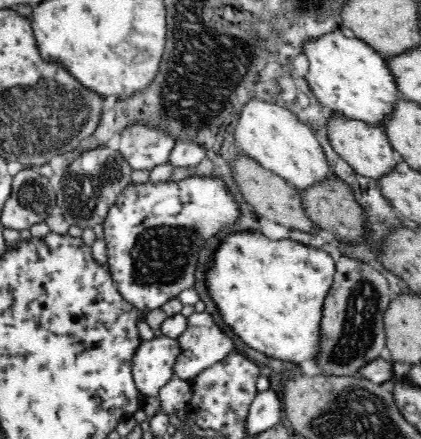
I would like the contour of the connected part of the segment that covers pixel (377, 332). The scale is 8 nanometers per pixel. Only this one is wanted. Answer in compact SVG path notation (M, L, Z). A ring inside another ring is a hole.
M347 256L339 258L333 283L326 293L320 312L320 322L317 328L316 346L310 359L313 359L320 370L320 375L329 377L356 377L363 372L367 364L374 363L380 358L382 348L387 346L383 314L392 293L388 290L388 281L368 263L357 261Z

